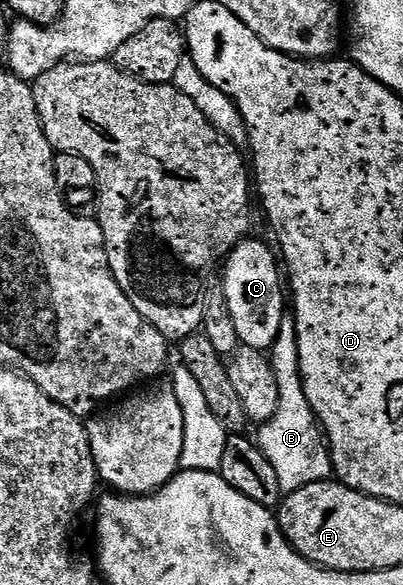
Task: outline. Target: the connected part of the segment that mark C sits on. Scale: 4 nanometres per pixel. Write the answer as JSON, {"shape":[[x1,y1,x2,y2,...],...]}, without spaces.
{"shape":[[243,238,233,244,234,252,227,257,226,273,224,272,221,278,226,290,228,309,231,310,241,346,254,347,265,352,274,346,288,303,287,300,286,303,282,300,284,275,280,270,280,259,275,248,270,248,258,239,250,238]]}

